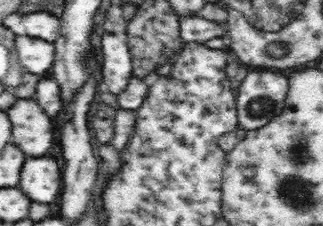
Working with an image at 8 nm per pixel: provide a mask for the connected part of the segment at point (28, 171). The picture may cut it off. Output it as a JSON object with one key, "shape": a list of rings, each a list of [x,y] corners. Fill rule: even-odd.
{"shape":[[[28,158],[22,168],[22,180],[20,180],[22,192],[28,192],[28,196],[36,202],[54,202],[62,192],[62,170],[54,158]]]}

